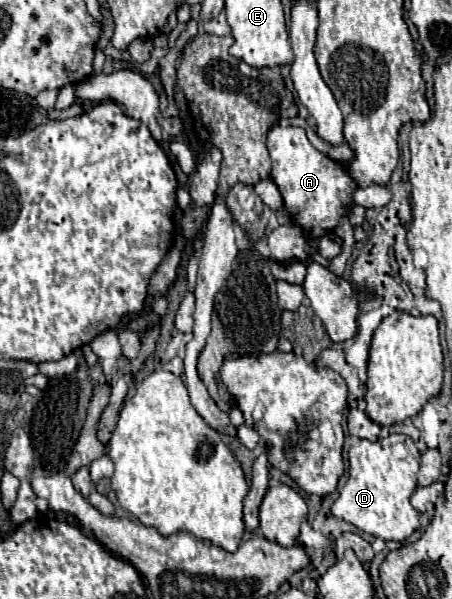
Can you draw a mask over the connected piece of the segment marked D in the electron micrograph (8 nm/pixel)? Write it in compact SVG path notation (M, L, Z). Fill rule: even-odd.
M390 435L374 443L366 439L354 441L348 451L348 481L332 505L332 515L386 541L408 539L420 527L420 513L410 505L410 497L418 487L416 473L420 467L412 447L416 445L406 435Z

